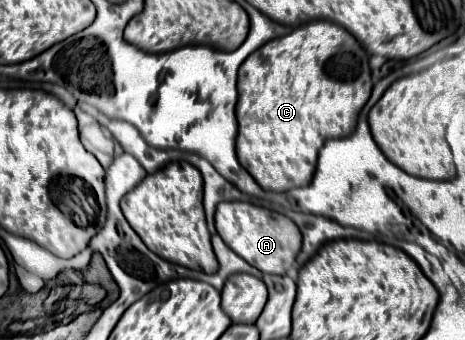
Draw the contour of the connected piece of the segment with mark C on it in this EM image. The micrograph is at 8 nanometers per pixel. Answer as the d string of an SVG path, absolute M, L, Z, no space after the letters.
M314 20L286 36L274 38L252 52L238 70L238 136L236 136L236 156L242 168L264 188L272 192L286 192L296 186L306 186L324 146L324 140L346 138L352 134L358 122L358 114L362 106L368 102L372 92L368 52L346 32L346 28L326 22Z

